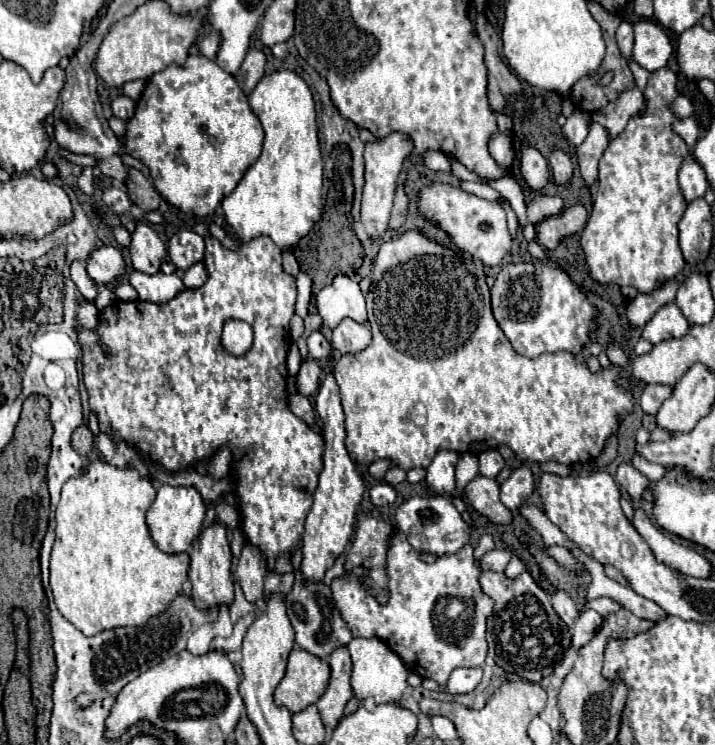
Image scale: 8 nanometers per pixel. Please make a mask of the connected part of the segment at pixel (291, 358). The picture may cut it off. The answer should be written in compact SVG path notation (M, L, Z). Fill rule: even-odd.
M292 343L290 351L288 351L286 365L288 365L288 373L290 373L290 375L296 375L296 373L298 373L298 369L300 369L300 353L298 353L296 343Z

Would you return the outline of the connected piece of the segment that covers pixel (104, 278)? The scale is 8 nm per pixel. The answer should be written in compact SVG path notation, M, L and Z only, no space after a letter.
M102 245L100 249L94 249L88 257L86 263L86 273L92 279L92 283L98 289L98 297L96 297L96 307L101 311L106 308L112 301L117 301L114 293L107 287L108 283L112 283L114 279L122 277L126 269L126 263L122 259L120 249L110 247L110 245Z

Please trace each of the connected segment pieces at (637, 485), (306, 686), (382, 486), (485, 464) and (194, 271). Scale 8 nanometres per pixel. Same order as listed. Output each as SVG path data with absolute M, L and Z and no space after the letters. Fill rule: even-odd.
M622 463L620 467L618 467L618 473L616 473L616 479L618 479L618 483L628 491L628 495L630 495L630 499L636 503L636 501L640 501L642 499L642 493L646 491L646 487L648 487L648 477L644 477L642 473L638 473L632 465L628 465L628 463Z
M294 647L288 657L286 675L274 691L274 701L278 707L286 707L290 713L298 713L322 697L328 681L328 663L324 659L316 659L312 653L300 647Z
M380 481L380 483L376 483L376 485L370 489L370 499L372 499L372 503L374 503L376 507L390 505L390 503L394 503L394 499L396 499L396 491L394 491L388 483Z
M486 451L486 453L482 453L480 457L478 457L478 463L480 463L480 475L484 475L484 477L496 477L500 471L502 471L502 467L504 467L504 459L502 459L502 455L498 453L498 451Z
M196 263L196 265L192 265L192 267L184 273L182 281L184 281L184 287L188 287L188 289L202 287L204 281L206 281L206 269L204 269L204 263Z

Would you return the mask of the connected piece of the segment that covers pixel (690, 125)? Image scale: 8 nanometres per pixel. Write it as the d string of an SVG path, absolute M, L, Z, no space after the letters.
M692 117L676 119L674 125L672 125L672 131L676 135L680 135L690 149L692 149L692 143L696 143L696 139L698 139L698 125L696 125L696 121Z

